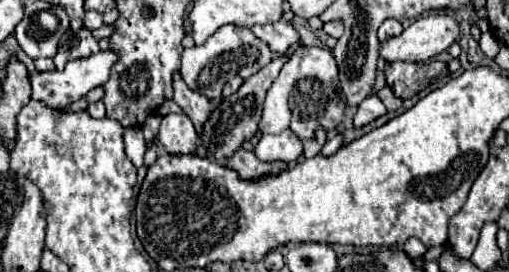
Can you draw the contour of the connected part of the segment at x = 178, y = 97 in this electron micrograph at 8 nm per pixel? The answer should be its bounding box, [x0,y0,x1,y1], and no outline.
[173,72,211,134]

